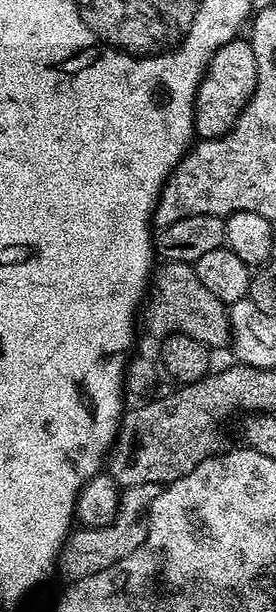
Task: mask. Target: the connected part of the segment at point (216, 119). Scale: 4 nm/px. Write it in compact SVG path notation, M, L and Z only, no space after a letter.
M235 39L217 49L206 65L200 87L194 96L194 132L203 141L229 133L236 119L256 91L256 51L249 40Z

